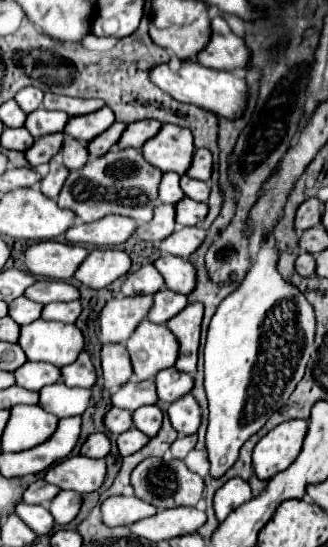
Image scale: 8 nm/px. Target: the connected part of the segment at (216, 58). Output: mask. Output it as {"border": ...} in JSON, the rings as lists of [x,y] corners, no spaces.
{"border":[[[221,16],[211,20],[211,28],[213,28],[211,42],[207,44],[207,50],[199,54],[199,62],[205,68],[225,70],[225,72],[247,68],[251,60],[251,50],[247,48],[245,40],[233,34],[229,24]]]}

